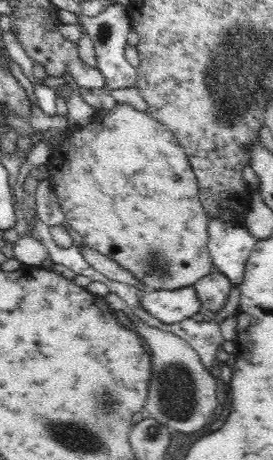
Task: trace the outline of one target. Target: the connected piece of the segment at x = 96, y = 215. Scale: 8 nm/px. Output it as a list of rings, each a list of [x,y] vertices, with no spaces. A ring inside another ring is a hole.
[[[129,104],[124,108],[124,118],[108,118],[108,114],[104,114],[96,126],[82,125],[80,130],[70,132],[62,142],[62,156],[66,166],[60,166],[58,170],[70,174],[49,174],[62,212],[71,228],[82,236],[84,245],[105,254],[124,267],[144,284],[146,290],[174,292],[192,287],[201,278],[216,271],[207,247],[207,224],[211,217],[198,197],[196,175],[188,157],[182,152],[182,146],[170,134],[168,127]]]

